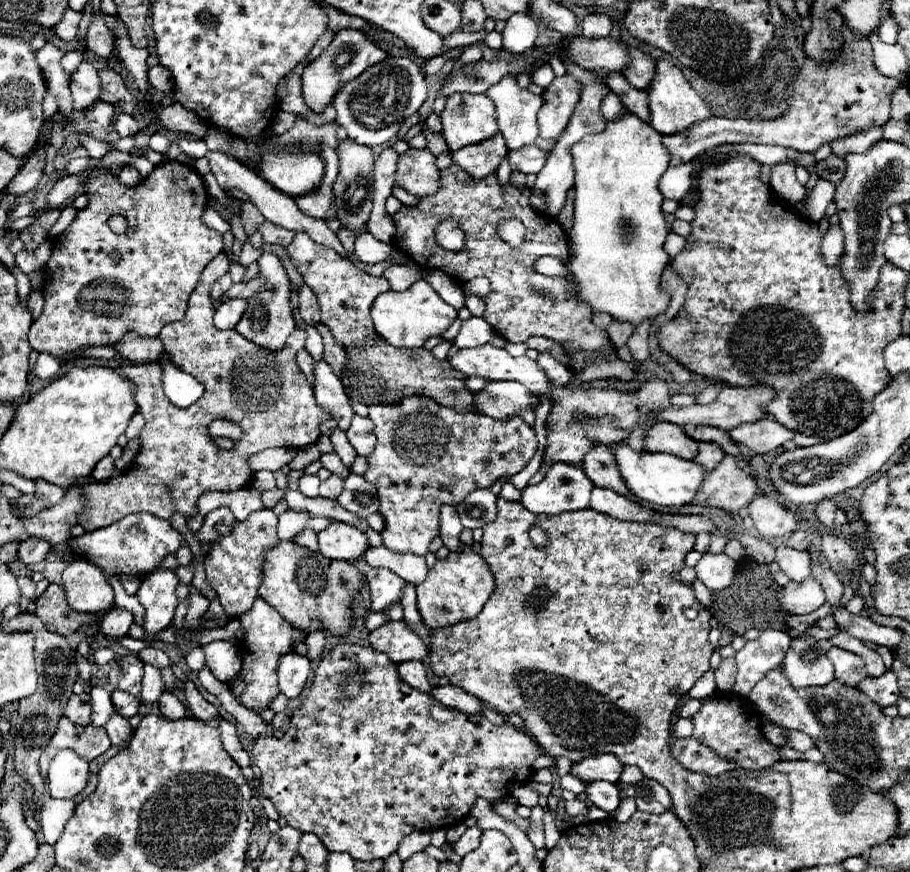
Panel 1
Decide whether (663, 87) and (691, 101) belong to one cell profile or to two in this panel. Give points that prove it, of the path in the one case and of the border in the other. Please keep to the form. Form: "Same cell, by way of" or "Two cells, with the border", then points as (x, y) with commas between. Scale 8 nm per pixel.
Same cell, by way of (674, 99)

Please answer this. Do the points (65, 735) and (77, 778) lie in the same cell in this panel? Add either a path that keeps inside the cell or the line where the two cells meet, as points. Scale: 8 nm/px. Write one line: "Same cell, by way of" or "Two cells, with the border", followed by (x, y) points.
Two cells, with the border (45, 778), (51, 761), (63, 749), (75, 751), (75, 753), (78, 753), (88, 762)

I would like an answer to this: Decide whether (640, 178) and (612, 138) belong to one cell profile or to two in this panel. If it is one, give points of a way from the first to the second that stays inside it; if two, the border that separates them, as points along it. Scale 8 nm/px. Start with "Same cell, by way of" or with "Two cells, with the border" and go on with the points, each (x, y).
Same cell, by way of (624, 157)

